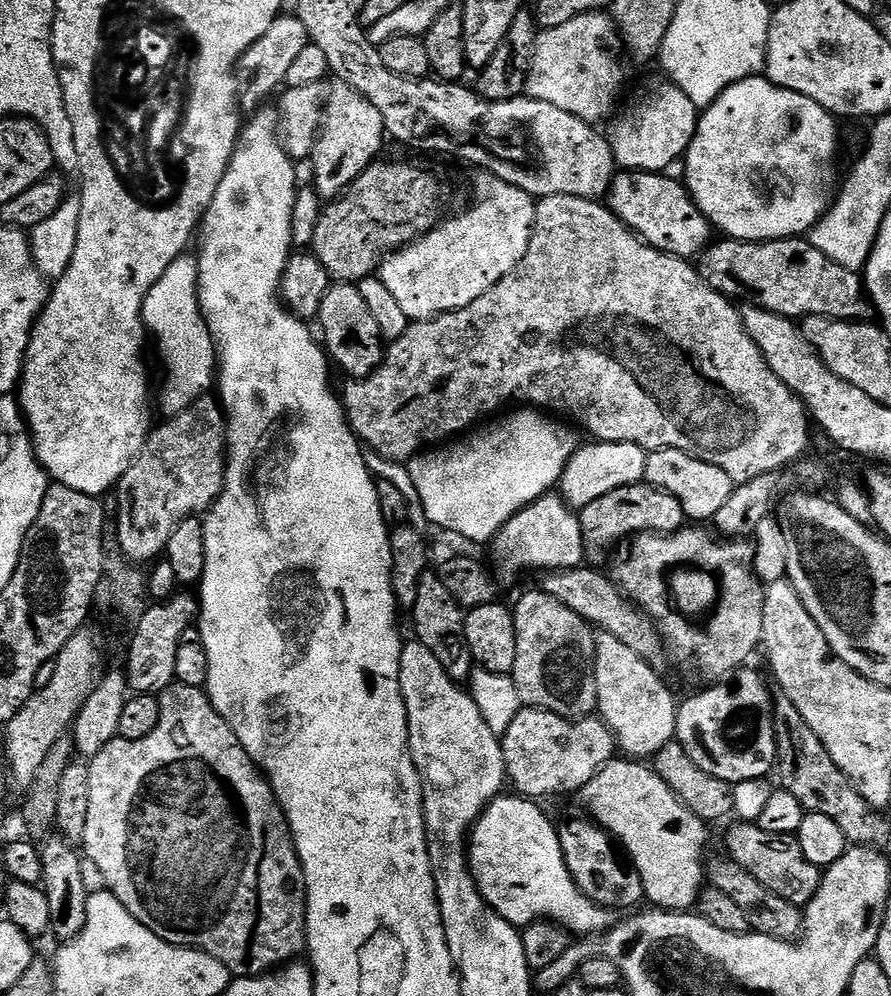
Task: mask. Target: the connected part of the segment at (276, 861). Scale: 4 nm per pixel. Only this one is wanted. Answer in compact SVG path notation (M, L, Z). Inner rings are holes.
M173 682L158 696L160 702L160 721L153 732L141 740L121 740L119 738L107 744L98 755L91 757L86 775L86 807L84 812L84 848L85 857L92 859L94 867L104 879L103 887L114 893L118 902L146 926L158 938L170 942L179 948L199 948L218 958L222 966L233 977L243 978L249 973L268 974L289 962L305 951L306 933L304 930L304 871L296 853L296 844L292 841L292 832L288 820L280 809L280 803L272 793L272 785L262 775L246 754L238 738L230 730L228 723L221 718L209 703L207 695L194 686Z

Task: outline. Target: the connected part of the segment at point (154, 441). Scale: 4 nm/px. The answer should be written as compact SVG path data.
M186 411L165 419L165 424L157 423L148 433L144 449L128 465L126 474L114 489L116 496L116 544L125 561L136 566L144 566L147 560L155 561L156 555L163 553L170 542L170 534L183 520L196 514L207 513L212 504L220 497L223 487L226 444L219 432L208 420L199 420Z

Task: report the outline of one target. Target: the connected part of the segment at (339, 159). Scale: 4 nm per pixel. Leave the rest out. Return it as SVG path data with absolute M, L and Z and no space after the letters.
M339 82L333 83L333 85L332 93L327 93L326 96L324 117L320 120L320 133L310 157L312 180L316 183L314 191L324 202L335 200L345 188L352 185L379 157L376 155L383 150L384 140L386 141L382 116L379 114L377 107L368 102L362 94L351 89L350 86Z

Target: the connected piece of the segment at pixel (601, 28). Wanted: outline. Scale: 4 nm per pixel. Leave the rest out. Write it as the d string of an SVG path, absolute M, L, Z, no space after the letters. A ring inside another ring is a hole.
M603 11L579 16L562 26L543 29L537 35L524 77L524 95L530 99L537 99L538 102L548 102L568 114L580 116L588 124L600 126L600 123L603 125L617 111L616 103L619 102L620 91L624 88L623 63L625 64L622 59L620 33L617 32L616 24L611 17Z

